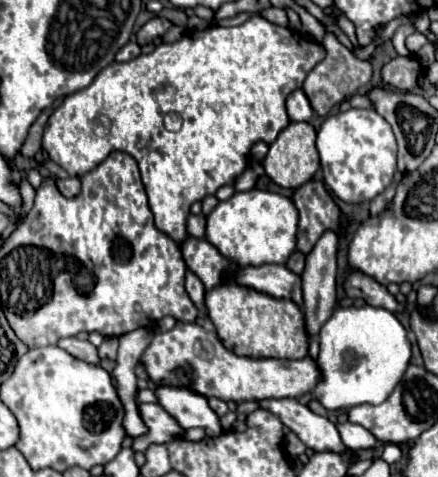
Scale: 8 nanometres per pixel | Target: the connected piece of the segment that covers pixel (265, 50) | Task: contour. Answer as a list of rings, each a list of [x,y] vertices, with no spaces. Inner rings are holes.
[[[252,16],[248,22],[232,28],[214,26],[208,30],[190,30],[172,44],[156,46],[150,54],[140,54],[122,64],[112,62],[88,88],[66,96],[48,118],[42,148],[50,160],[62,166],[70,176],[82,176],[94,170],[112,150],[128,152],[140,166],[156,228],[182,246],[188,238],[186,218],[190,206],[204,196],[216,194],[218,188],[234,184],[248,166],[250,148],[256,142],[264,140],[266,144],[272,144],[276,140],[276,136],[290,124],[286,114],[288,94],[302,88],[306,74],[322,58],[324,50],[320,44],[304,40],[298,32],[294,32],[292,38],[290,28],[272,24],[262,16]],[[168,110],[182,116],[184,122],[180,132],[168,132],[164,128],[164,114]],[[100,116],[106,116],[110,122],[104,136],[96,132],[96,120]]]

